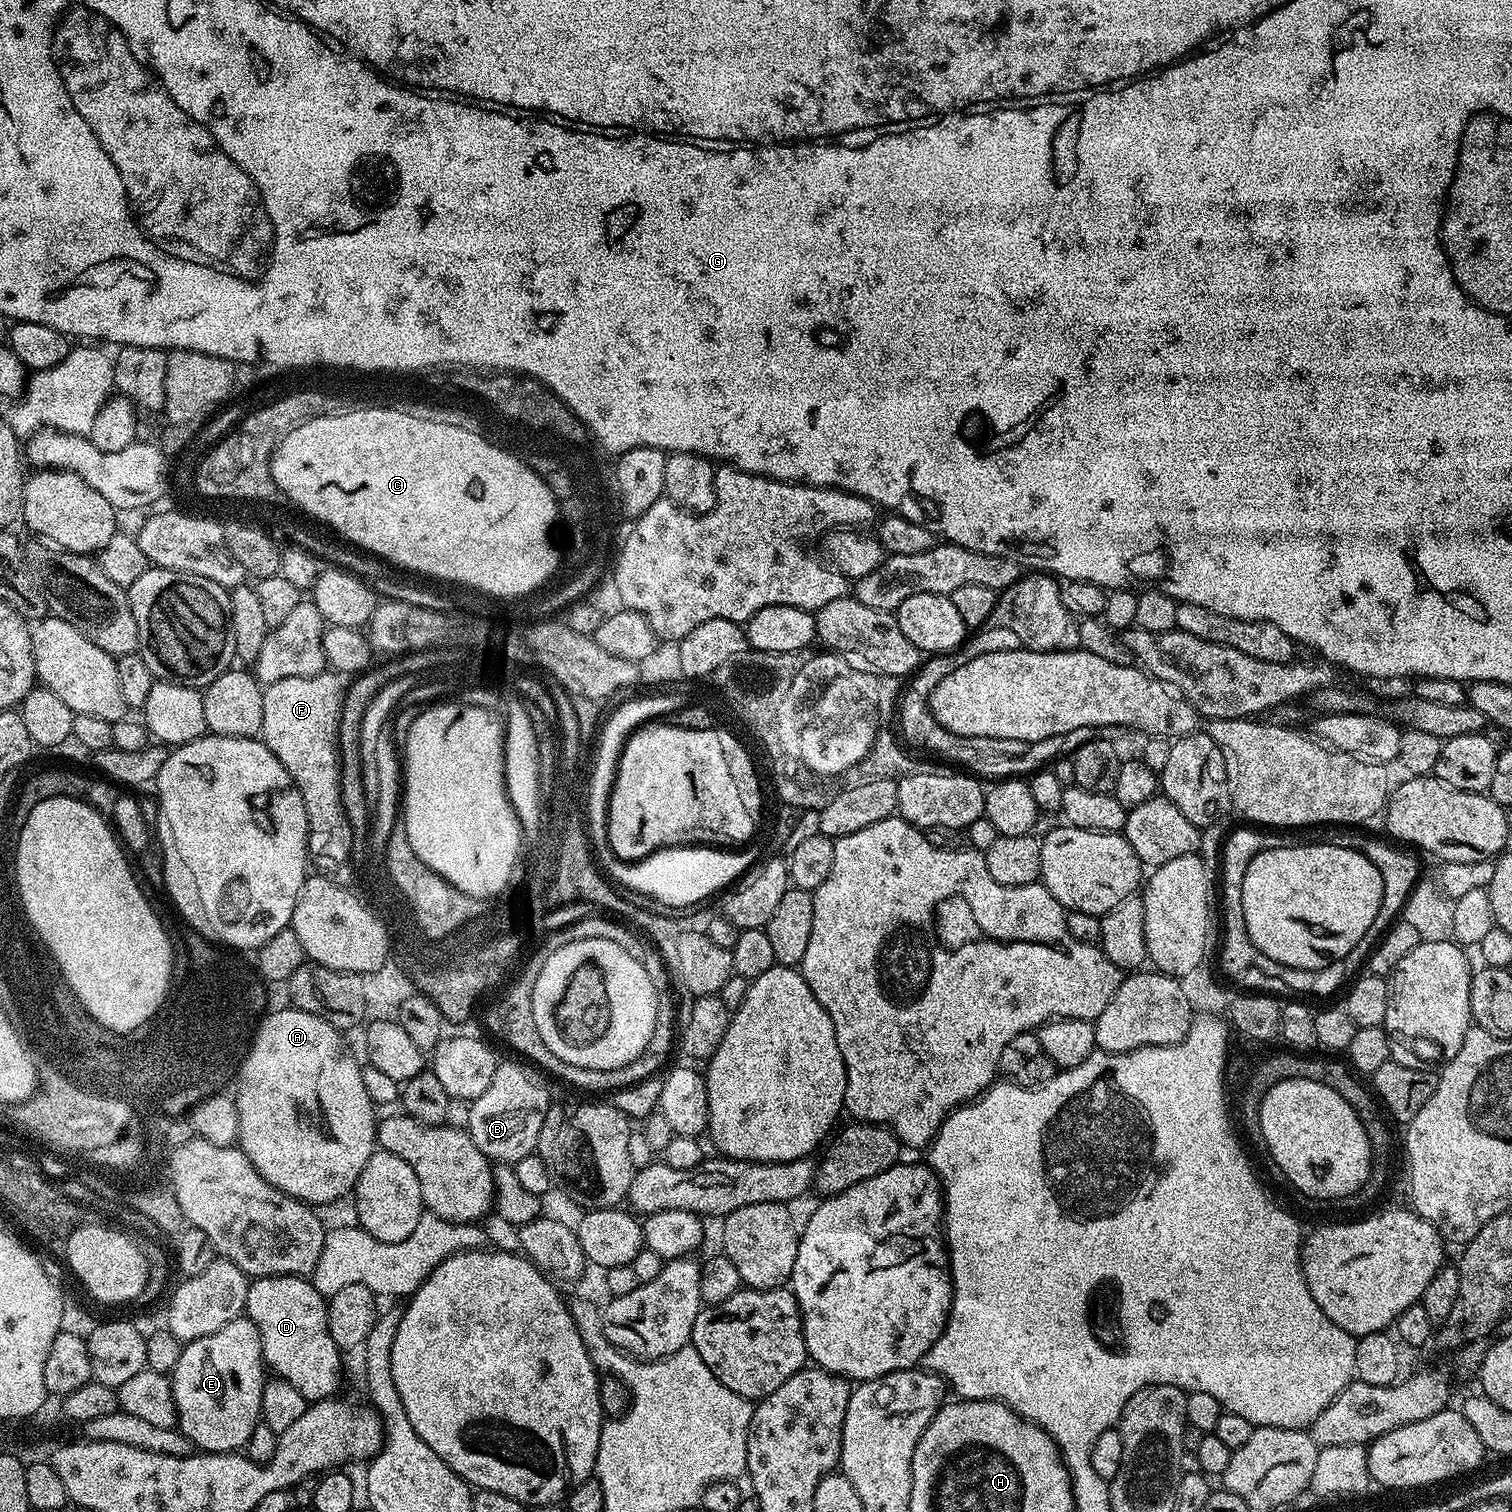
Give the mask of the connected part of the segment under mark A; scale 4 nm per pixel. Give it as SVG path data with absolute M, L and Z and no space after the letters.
M285 1006L281 1012L271 1013L269 1011L255 1029L251 1047L238 1069L238 1079L235 1081L237 1084L234 1099L238 1110L238 1130L240 1131L238 1147L240 1151L246 1154L246 1158L256 1167L258 1174L262 1174L262 1178L266 1178L266 1182L270 1182L270 1186L298 1198L303 1204L313 1206L345 1199L355 1189L356 1178L362 1170L362 1166L366 1166L366 1162L378 1148L376 1142L378 1116L372 1113L374 1111L372 1099L370 1094L366 1094L366 1086L362 1086L361 1065L356 1064L355 1058L348 1053L348 1048L340 1036L343 1036L341 1029L330 1026L330 1022L326 1022L314 1014L306 1014L297 1008Z

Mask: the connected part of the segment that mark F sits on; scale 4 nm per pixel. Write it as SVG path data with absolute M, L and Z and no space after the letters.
M325 670L319 676L310 678L282 678L282 682L274 682L264 688L264 701L262 702L262 730L260 736L262 743L271 750L282 762L282 766L290 774L296 788L302 794L302 802L306 806L308 816L308 829L315 841L328 844L328 854L320 856L314 850L308 850L308 858L315 875L328 879L330 876L340 874L338 860L354 860L352 856L352 827L346 814L340 807L340 757L338 755L338 737L340 731L340 706L342 703L342 684L339 679L328 682L333 676L331 671Z

